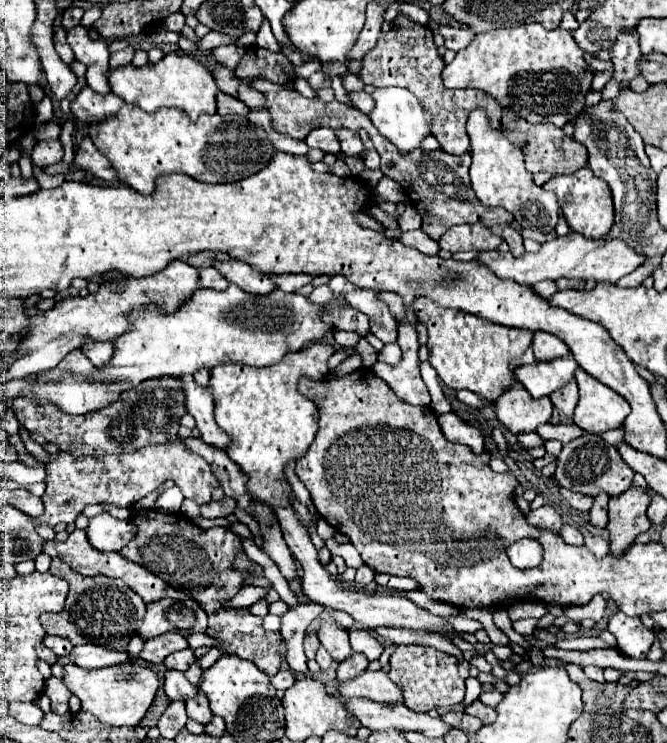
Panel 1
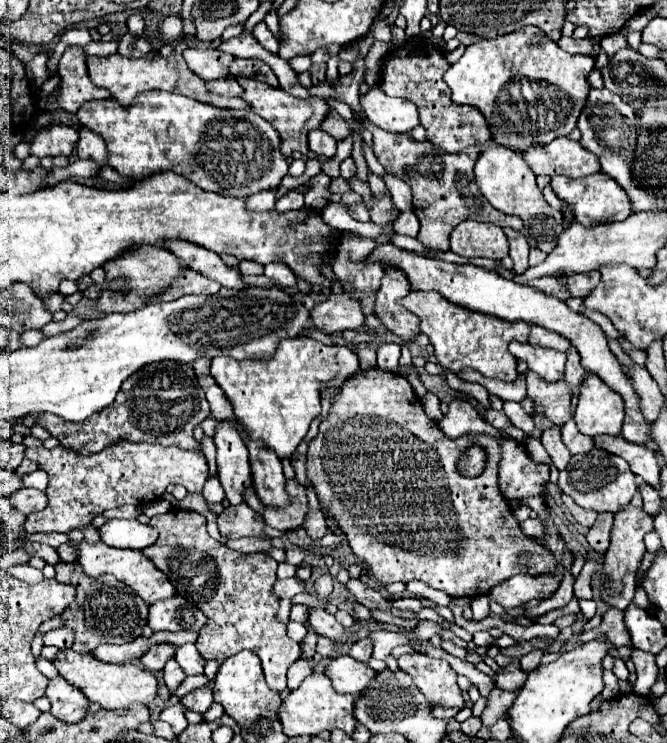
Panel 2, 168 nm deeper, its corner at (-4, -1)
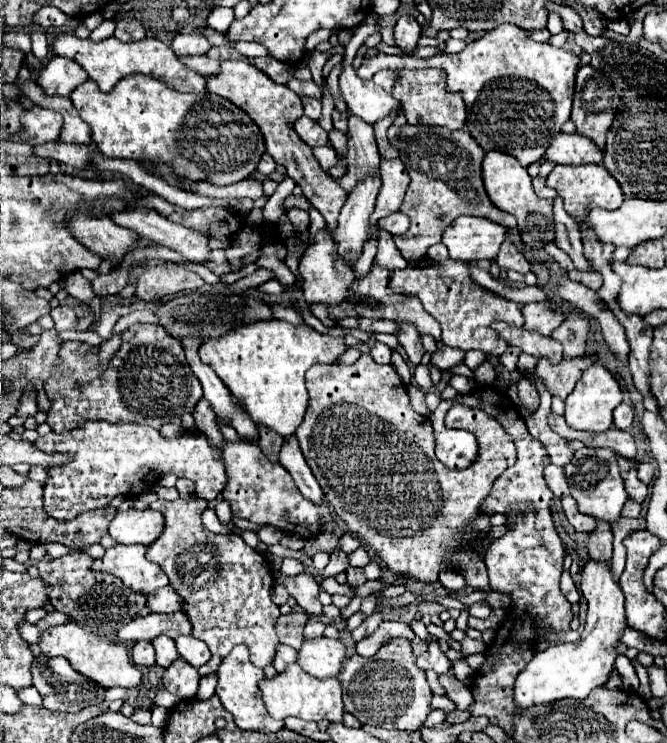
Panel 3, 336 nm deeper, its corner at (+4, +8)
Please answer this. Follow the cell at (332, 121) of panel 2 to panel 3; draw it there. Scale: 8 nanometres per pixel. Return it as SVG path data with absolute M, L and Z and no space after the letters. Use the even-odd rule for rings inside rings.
M304 97L302 103L304 103L304 113L306 113L310 119L318 121L320 115L322 115L322 103L320 103L318 99L312 99L312 97Z

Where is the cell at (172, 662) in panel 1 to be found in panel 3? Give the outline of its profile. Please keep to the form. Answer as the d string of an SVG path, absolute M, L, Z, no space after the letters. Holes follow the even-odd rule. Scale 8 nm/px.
M180 635L176 637L176 649L184 661L188 661L192 667L200 667L210 659L210 651L204 645L204 641L194 639L192 635Z

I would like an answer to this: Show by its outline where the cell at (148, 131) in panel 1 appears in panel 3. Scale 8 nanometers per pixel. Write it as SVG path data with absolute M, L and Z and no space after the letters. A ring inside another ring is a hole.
M130 75L110 93L100 91L88 79L72 91L70 99L90 125L92 141L106 157L164 163L176 175L192 181L208 181L212 185L238 183L256 171L256 161L266 151L258 125L228 99L212 93L178 93L154 77Z

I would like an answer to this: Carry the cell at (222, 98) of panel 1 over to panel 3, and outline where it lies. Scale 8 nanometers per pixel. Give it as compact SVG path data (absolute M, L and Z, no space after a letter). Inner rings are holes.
M194 55L194 57L180 57L180 61L190 67L192 71L204 75L204 77L210 77L210 75L218 75L220 73L220 61L214 61L206 55Z

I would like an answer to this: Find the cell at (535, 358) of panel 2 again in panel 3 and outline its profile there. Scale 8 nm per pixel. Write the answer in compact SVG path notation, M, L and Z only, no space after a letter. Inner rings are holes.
M496 321L496 323L492 323L492 327L508 341L508 345L520 347L524 353L528 353L528 355L532 355L536 359L546 357L550 363L560 363L562 361L562 347L552 337L536 335L532 331L512 327L512 325L504 323L504 321Z

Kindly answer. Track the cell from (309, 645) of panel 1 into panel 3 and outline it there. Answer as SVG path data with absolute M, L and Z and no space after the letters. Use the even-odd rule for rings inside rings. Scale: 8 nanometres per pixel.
M292 611L288 615L280 615L276 621L276 635L278 635L280 643L290 645L298 651L304 641L302 629L304 629L306 621L308 621L308 615L304 611Z

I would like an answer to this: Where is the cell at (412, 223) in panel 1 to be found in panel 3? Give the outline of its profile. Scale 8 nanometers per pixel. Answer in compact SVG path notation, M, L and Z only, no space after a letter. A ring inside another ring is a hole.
M394 211L394 213L390 213L388 217L380 219L378 223L380 223L380 227L384 227L386 231L392 231L392 235L404 235L404 233L408 231L408 225L410 225L408 217L406 217L402 211Z

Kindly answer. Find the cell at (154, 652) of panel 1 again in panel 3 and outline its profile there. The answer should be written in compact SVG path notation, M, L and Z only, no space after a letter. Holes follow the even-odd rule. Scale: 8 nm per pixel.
M138 641L132 649L132 659L142 667L154 665L154 647L150 641Z

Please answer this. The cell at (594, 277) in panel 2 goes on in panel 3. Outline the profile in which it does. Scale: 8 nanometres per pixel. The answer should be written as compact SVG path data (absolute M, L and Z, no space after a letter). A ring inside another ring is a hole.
M574 269L574 271L568 271L568 277L570 277L572 281L578 281L578 283L594 289L594 291L598 291L600 285L602 285L602 275L600 275L598 271L588 271L588 273L584 273L584 271L576 271L576 269Z

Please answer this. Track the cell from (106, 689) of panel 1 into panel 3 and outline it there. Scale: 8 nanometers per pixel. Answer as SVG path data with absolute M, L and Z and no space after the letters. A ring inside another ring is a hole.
M74 621L42 631L42 637L40 637L38 645L40 645L42 653L48 655L48 657L58 657L58 655L66 657L74 671L82 673L84 677L88 677L90 681L94 681L96 685L100 685L104 689L110 689L110 687L134 689L134 687L142 685L142 671L132 661L126 647L122 647L120 643L112 643L106 637L88 633L86 629L82 629Z

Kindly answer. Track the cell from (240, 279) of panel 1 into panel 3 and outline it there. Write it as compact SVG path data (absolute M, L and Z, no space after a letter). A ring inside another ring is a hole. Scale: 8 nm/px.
M138 207L136 211L120 211L110 217L114 219L116 225L132 229L138 235L144 235L150 241L180 253L188 261L194 261L194 263L208 261L210 249L208 249L208 241L204 239L204 235L200 235L188 227L176 225L176 223L156 215L156 211Z

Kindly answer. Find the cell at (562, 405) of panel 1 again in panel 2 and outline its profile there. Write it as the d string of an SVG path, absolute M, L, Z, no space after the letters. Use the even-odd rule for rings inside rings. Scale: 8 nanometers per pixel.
M570 346L566 354L568 354L568 362L566 362L566 376L564 378L570 384L572 392L576 394L578 388L580 388L580 384L582 384L582 380L584 380L584 376L586 376L586 370L580 364L580 356L578 356L578 352L576 352L574 346Z

